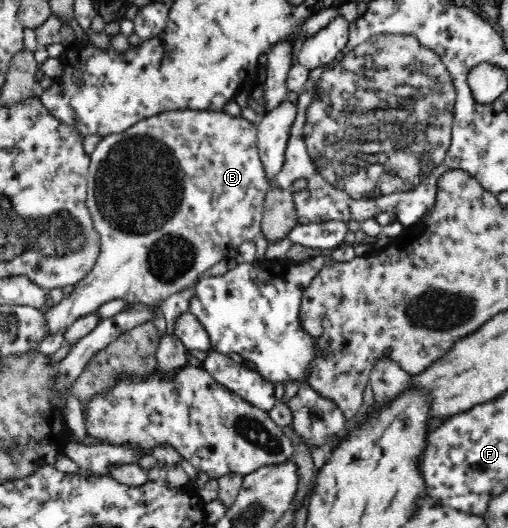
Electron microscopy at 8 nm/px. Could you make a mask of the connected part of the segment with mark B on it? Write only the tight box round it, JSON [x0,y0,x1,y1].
[46,111,270,333]

